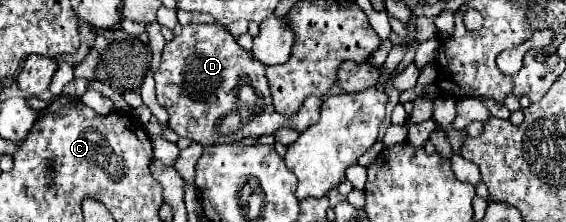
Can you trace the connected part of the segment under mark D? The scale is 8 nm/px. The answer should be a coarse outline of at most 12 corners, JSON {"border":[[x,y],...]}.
{"border":[[218,23],[184,25],[154,73],[178,137],[204,147],[304,131]]}

